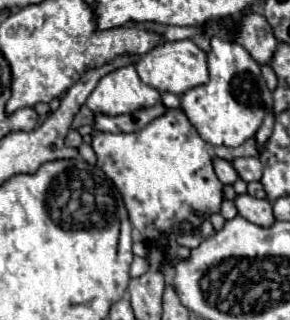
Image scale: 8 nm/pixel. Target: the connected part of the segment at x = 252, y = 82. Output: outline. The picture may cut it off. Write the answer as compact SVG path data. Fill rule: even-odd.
M214 36L210 40L208 72L208 84L182 94L182 110L204 142L212 146L240 146L248 138L254 138L266 116L266 106L272 104L272 94L260 74L260 64L240 44Z

